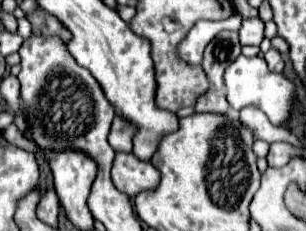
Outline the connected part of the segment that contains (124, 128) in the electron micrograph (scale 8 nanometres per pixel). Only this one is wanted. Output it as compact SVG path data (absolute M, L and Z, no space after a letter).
M116 114L114 122L112 122L112 130L108 134L108 142L110 142L110 146L114 150L116 148L124 148L124 142L130 140L134 134L136 134L136 128L128 120L124 120L124 116Z

